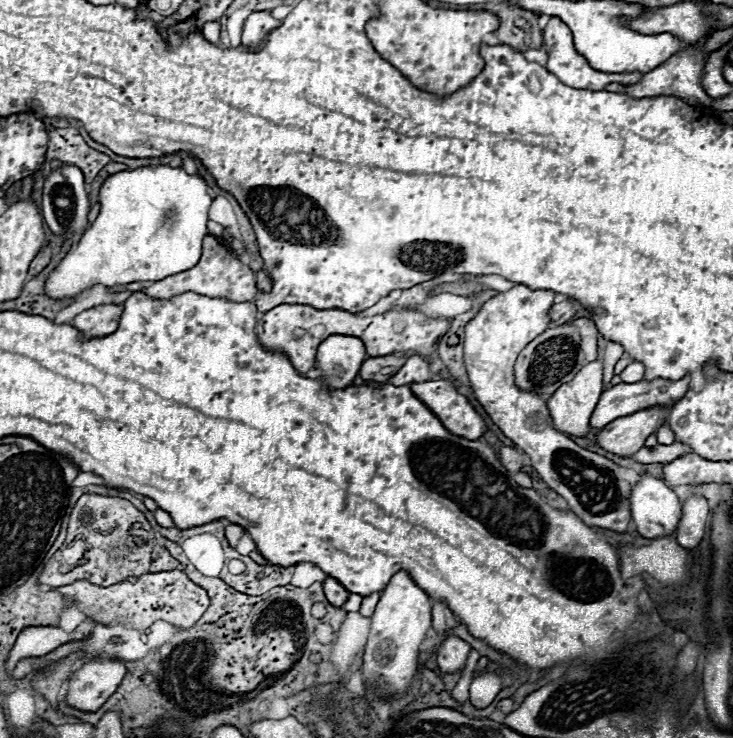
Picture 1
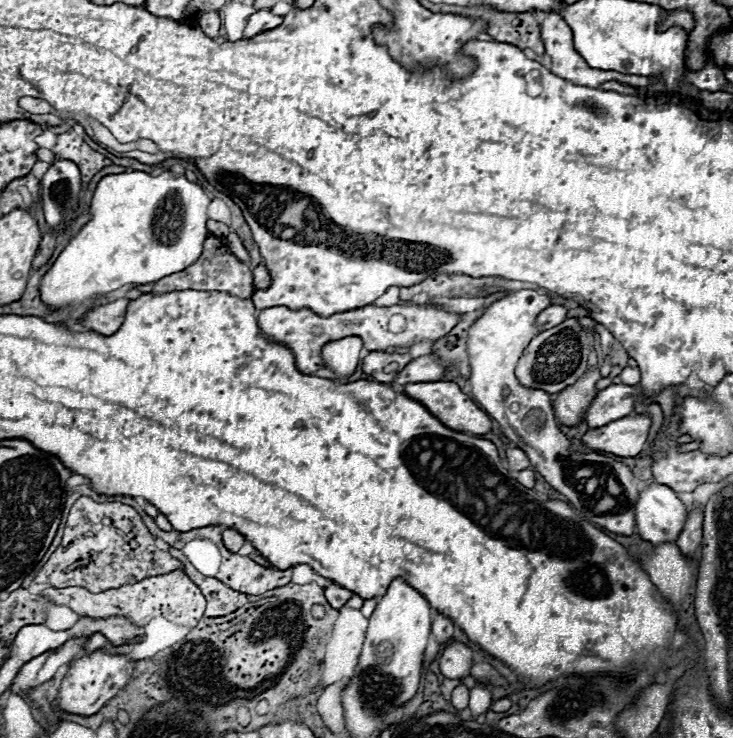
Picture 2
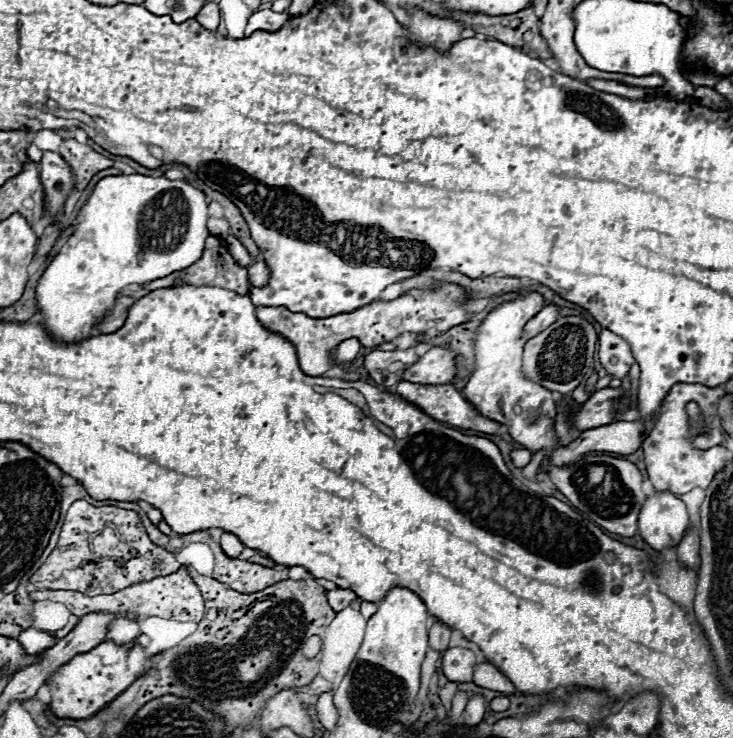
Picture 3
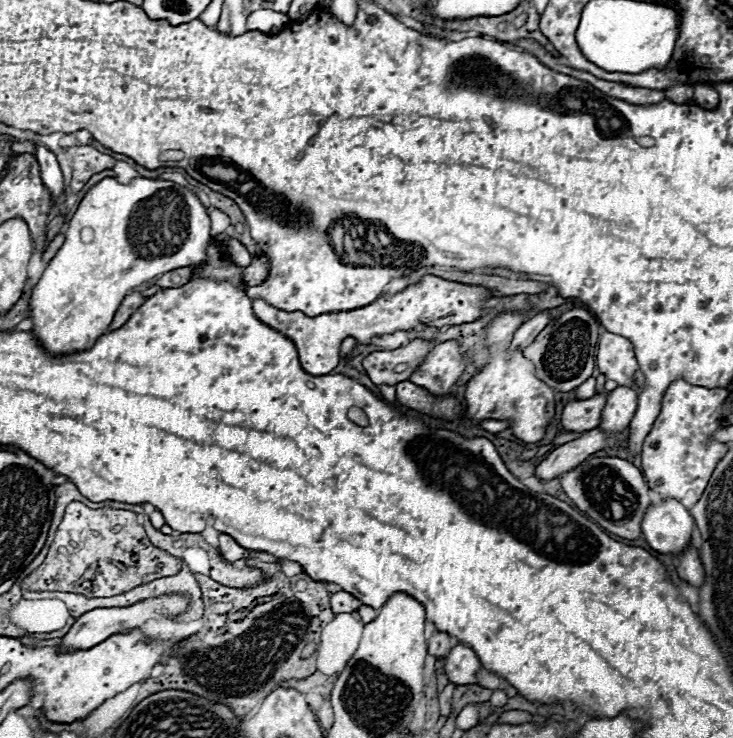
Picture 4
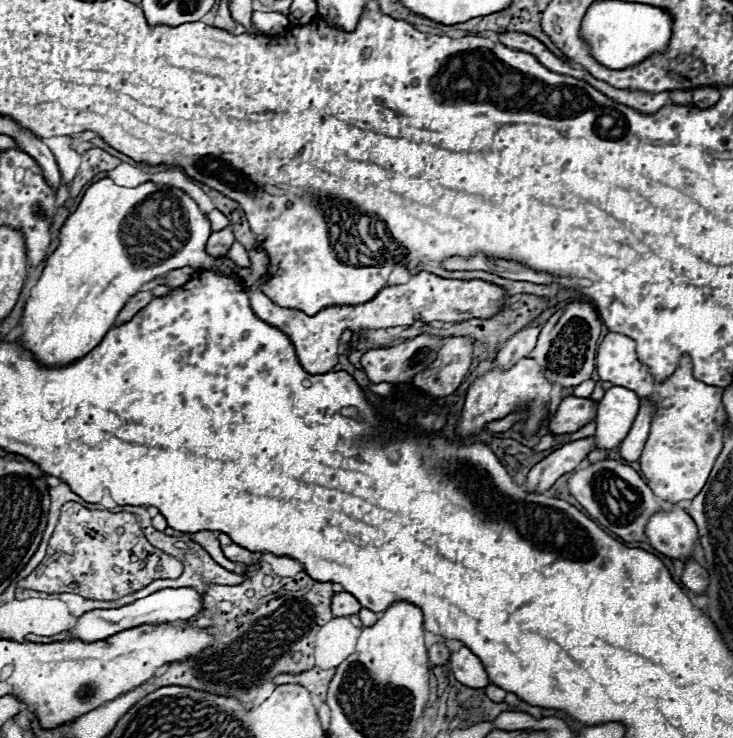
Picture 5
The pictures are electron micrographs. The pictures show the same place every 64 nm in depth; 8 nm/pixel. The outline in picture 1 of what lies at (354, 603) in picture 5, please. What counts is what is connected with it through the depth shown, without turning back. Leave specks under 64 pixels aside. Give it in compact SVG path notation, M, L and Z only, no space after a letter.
M328 576L324 582L324 594L330 600L330 604L336 604L336 606L342 606L348 598L348 590L332 576Z

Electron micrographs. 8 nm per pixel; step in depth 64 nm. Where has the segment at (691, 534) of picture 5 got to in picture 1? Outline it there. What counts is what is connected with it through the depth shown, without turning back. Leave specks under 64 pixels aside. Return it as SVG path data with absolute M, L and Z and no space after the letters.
M642 474L630 492L632 520L644 538L674 534L682 504L664 480Z

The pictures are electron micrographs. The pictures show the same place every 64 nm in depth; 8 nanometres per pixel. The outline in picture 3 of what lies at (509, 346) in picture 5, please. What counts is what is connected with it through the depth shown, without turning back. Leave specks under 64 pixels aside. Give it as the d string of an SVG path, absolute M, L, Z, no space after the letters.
M554 304L544 306L544 308L542 308L542 310L540 310L540 312L526 324L524 332L526 332L528 338L532 338L532 336L540 334L544 328L552 326L558 318L560 318L560 316L558 316L558 306L554 306Z

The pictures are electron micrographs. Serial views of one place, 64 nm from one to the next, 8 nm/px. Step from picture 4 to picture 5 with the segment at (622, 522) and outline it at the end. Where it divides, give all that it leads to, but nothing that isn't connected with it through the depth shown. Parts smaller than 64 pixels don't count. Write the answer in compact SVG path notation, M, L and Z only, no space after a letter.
M598 460L598 464L594 462L572 472L568 478L568 490L600 526L606 526L626 542L646 540L646 522L652 512L660 510L660 504L654 500L654 494L644 478L622 460Z

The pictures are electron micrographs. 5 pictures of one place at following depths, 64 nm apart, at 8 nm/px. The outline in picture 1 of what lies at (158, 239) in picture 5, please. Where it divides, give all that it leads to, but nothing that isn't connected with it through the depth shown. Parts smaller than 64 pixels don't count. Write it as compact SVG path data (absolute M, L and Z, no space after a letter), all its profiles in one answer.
M142 166L110 176L100 188L98 218L82 234L78 246L70 250L60 266L50 274L50 278L46 280L46 294L52 298L72 298L96 284L116 286L128 282L156 282L194 268L200 260L202 238L208 232L206 222L212 200L214 198L208 194L208 184L204 182L204 178L198 174L188 174L182 166Z

